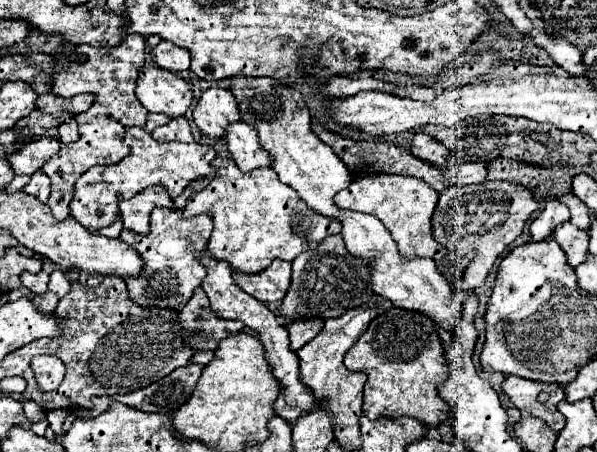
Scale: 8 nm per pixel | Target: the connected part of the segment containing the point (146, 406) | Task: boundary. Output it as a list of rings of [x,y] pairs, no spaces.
[[[187,364],[143,390],[135,390],[123,396],[113,396],[113,400],[119,400],[129,408],[139,408],[141,412],[171,414],[187,402],[187,398],[195,390],[201,370],[203,368],[197,364]]]

